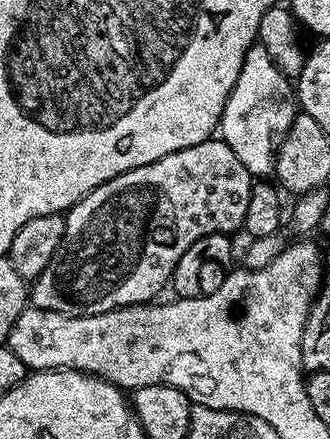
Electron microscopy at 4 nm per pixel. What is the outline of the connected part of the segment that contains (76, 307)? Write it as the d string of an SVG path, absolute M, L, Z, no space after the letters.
M211 138L200 142L196 146L188 146L184 150L176 150L164 158L160 158L151 164L136 166L108 182L104 182L96 190L92 190L84 199L75 204L73 208L65 213L66 230L61 233L58 249L54 252L54 257L50 261L45 261L46 269L32 280L32 304L33 307L43 308L58 312L62 316L95 316L111 312L117 308L131 308L134 304L149 304L155 299L154 296L170 280L170 275L175 275L176 269L181 265L182 255L200 238L211 236L217 232L223 234L234 234L234 231L241 229L246 223L248 214L248 198L250 197L250 186L252 175L245 168L244 163L240 162L232 148L221 138Z

